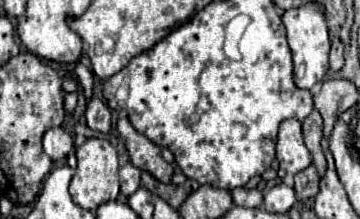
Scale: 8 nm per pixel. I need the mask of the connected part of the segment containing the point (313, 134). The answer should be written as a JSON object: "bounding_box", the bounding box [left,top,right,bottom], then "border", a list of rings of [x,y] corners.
{"bounding_box":[302,109,326,175],"border":[[[316,109],[302,121],[302,131],[304,131],[302,133],[304,135],[304,143],[306,143],[308,151],[314,157],[314,165],[316,165],[318,173],[324,175],[324,171],[326,171],[326,159],[324,159],[324,153],[322,153],[322,147],[320,147],[322,117],[320,117],[320,113]]]}

